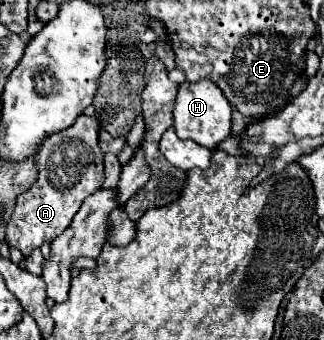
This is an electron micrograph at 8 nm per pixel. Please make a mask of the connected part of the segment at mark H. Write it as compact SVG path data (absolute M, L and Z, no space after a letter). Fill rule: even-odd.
M201 79L197 83L185 81L179 85L179 95L175 99L173 127L175 127L179 139L191 139L191 141L215 151L217 145L221 141L225 141L231 133L231 105L225 99L225 95L221 93L221 89L217 89L217 85L213 85L213 81L209 81L209 79Z

